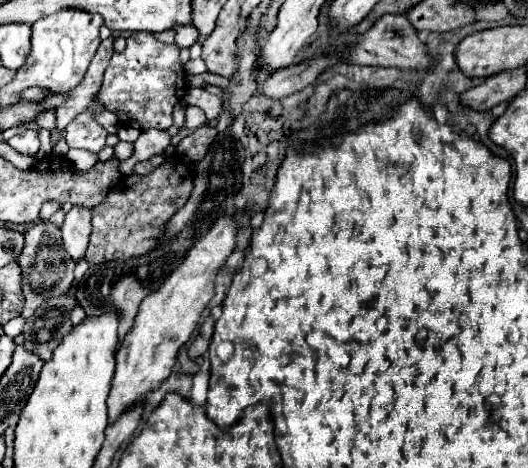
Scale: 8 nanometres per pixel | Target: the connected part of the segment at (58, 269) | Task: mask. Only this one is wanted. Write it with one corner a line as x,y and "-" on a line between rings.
39,221
25,233
25,247
23,247
17,263
21,265
21,271
23,271
25,309
23,309
21,315
25,319
29,319
43,301
47,301
47,299
51,299
55,295
67,293
71,283
73,283
75,261
71,259
71,255
63,247
61,229
51,221

